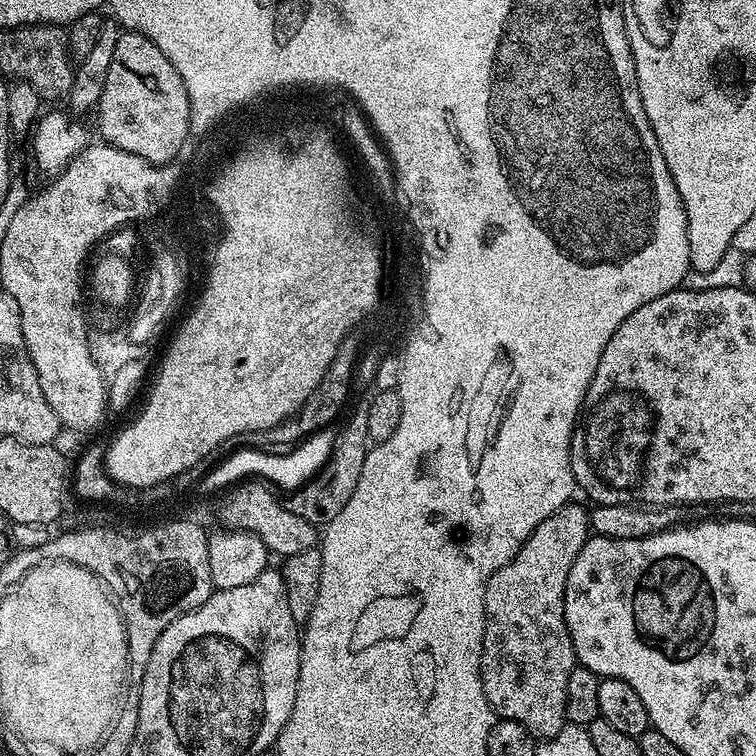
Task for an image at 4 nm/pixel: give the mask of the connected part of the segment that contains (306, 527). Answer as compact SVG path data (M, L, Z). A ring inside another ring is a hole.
M244 482L239 486L233 487L227 493L228 497L224 500L224 505L220 508L220 516L225 520L225 525L241 532L253 532L267 546L269 553L278 554L277 557L283 558L302 554L302 550L310 550L317 547L318 528L306 518L298 518L283 503L276 501L276 496L271 487L264 482Z

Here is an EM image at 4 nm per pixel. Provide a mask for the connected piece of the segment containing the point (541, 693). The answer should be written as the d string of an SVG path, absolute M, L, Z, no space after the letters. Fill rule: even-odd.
M569 502L554 514L550 514L550 518L546 518L546 522L542 522L542 526L538 526L534 530L534 534L530 534L530 538L526 538L522 550L518 550L518 554L514 554L514 558L510 558L510 562L506 562L506 566L499 568L488 579L486 594L484 595L484 641L482 642L482 654L480 655L480 677L482 678L484 693L490 702L493 713L499 719L513 720L522 726L526 726L528 733L540 742L554 739L563 730L568 720L566 714L566 682L570 682L572 669L577 667L578 664L576 651L570 638L570 630L566 626L566 618L564 617L564 595L566 594L566 578L570 578L570 566L574 566L574 558L578 558L578 550L582 550L582 546L587 542L590 535L590 512L587 507L584 509L582 505L576 503Z

